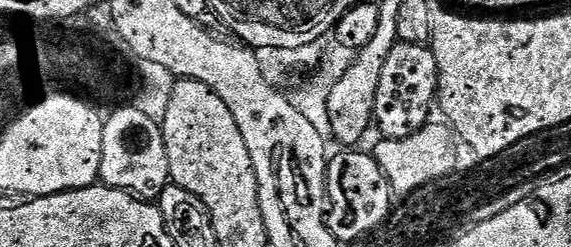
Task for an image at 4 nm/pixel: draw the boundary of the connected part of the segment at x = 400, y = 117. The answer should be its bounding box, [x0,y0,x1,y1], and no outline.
[373,44,438,140]

